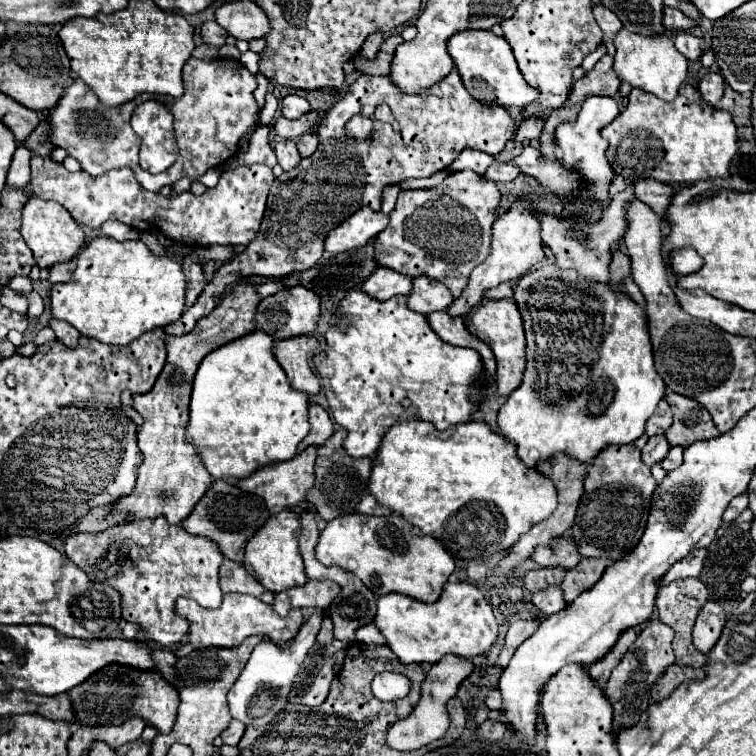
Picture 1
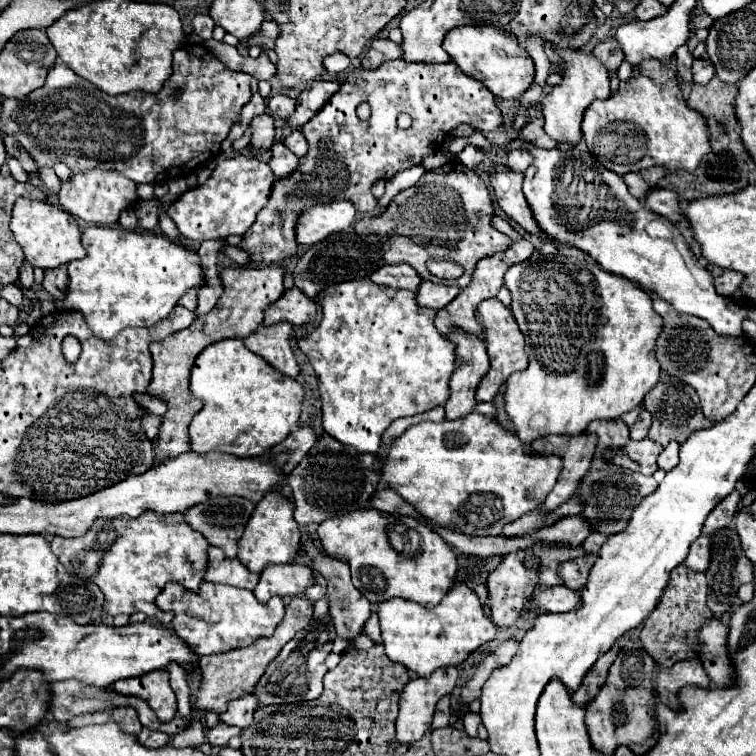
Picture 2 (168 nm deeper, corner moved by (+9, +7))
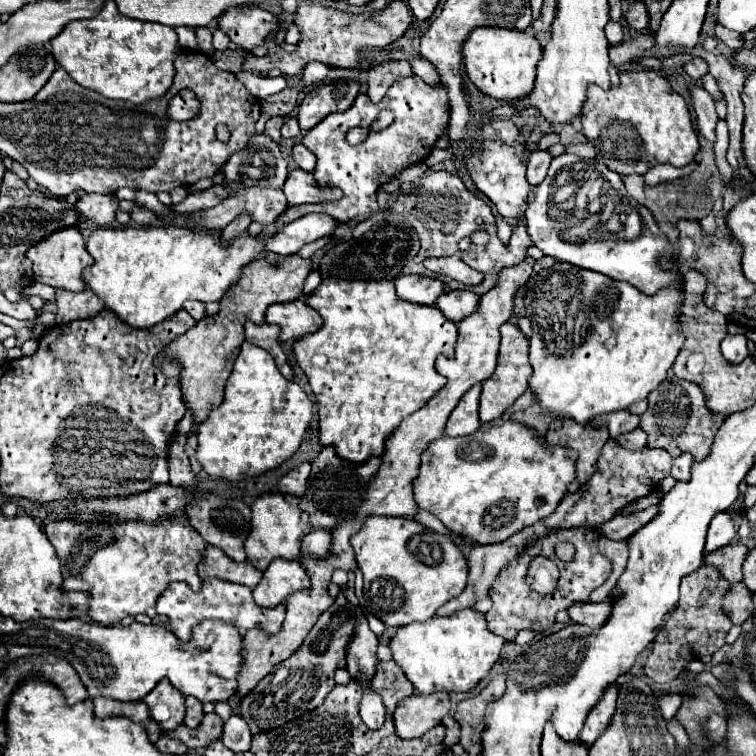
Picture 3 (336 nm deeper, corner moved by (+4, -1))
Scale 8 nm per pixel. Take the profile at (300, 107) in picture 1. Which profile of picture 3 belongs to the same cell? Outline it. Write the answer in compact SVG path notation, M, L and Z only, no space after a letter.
M287 119L285 121L285 125L281 127L281 137L283 139L293 139L293 137L297 137L301 133L301 129L299 129L299 123L297 123L297 119Z

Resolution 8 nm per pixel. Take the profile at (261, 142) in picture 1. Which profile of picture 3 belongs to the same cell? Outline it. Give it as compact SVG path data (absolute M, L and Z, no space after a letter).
M277 115L277 117L271 117L267 123L265 123L265 133L269 133L269 137L273 137L273 141L281 141L281 135L279 135L279 129L283 125L285 117L283 115Z

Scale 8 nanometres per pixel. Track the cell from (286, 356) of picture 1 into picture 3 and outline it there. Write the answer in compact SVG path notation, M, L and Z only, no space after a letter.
M247 321L247 323L245 323L245 339L247 339L249 343L253 343L253 345L265 349L265 351L273 357L273 361L275 361L277 369L281 371L281 375L283 375L285 379L293 379L293 369L289 367L287 357L285 357L285 353L283 353L283 349L281 349L277 337L279 337L277 325L269 325L269 323L255 325L253 321Z

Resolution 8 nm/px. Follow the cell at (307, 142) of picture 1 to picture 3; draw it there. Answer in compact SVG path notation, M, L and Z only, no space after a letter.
M297 143L293 147L293 159L295 159L297 167L301 167L303 171L311 173L315 169L315 157L313 157L313 153L303 143Z

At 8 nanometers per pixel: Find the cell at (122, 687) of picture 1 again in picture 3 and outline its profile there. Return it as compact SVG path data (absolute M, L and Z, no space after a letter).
M159 681L143 701L163 731L175 731L185 719L185 695L173 689L169 681Z

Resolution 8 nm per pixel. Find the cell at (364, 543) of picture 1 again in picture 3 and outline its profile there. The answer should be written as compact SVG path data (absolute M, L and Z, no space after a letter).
M371 515L365 519L365 525L351 537L351 545L355 551L355 559L365 579L365 611L381 619L387 627L403 627L413 621L427 621L435 615L435 611L447 603L449 599L463 593L467 585L467 559L461 549L447 537L439 535L415 519L405 517L387 517L387 515Z

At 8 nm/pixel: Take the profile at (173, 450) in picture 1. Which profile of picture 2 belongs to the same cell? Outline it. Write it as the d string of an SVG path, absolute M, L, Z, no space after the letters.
M278 265L224 269L220 273L224 293L218 299L216 307L208 315L196 317L190 327L170 335L164 341L154 341L150 345L150 353L154 359L154 373L152 373L152 381L148 385L148 395L162 399L168 407L168 411L162 417L158 437L152 441L156 461L166 461L170 457L178 457L182 453L192 451L188 427L190 427L190 421L194 419L194 415L202 409L202 403L198 399L194 399L188 391L190 369L194 365L196 355L204 347L208 347L220 339L230 339L230 337L242 339L242 337L248 337L250 333L254 333L262 323L264 309L268 309L268 305L272 305L284 293L282 275L284 275L284 269Z

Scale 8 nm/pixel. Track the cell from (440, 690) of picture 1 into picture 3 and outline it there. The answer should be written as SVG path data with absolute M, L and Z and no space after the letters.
M433 693L433 697L413 695L401 701L393 713L395 733L401 739L417 739L437 727L449 711L449 693Z

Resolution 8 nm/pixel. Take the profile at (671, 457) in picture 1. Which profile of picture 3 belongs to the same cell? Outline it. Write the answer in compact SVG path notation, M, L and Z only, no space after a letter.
M683 453L681 457L677 457L677 459L673 461L671 475L673 475L677 481L689 481L689 479L691 479L691 465L693 465L693 455Z

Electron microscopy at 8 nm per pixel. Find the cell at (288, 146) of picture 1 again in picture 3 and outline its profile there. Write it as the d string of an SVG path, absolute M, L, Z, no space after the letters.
M295 169L289 173L283 193L287 197L289 205L305 205L305 203L327 203L327 201L339 201L341 199L341 189L337 187L321 187L315 177L307 171Z

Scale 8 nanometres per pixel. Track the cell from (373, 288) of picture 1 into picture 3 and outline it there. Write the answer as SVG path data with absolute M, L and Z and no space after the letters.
M399 275L395 285L401 299L417 305L435 305L435 301L445 293L443 281L423 275Z

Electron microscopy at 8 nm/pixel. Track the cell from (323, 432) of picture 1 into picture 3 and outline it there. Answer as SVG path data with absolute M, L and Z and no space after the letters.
M303 463L297 469L293 469L289 475L285 475L281 481L281 493L291 493L297 497L303 497L307 479L309 479L309 471L311 471L311 465Z

